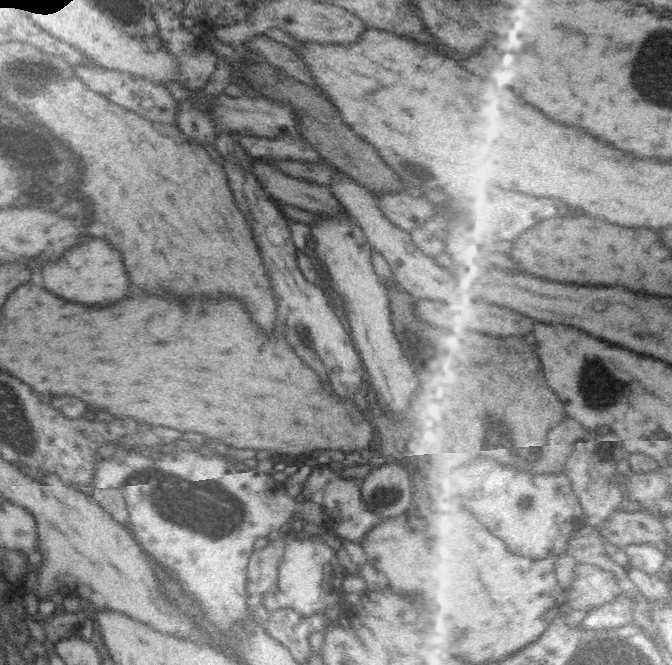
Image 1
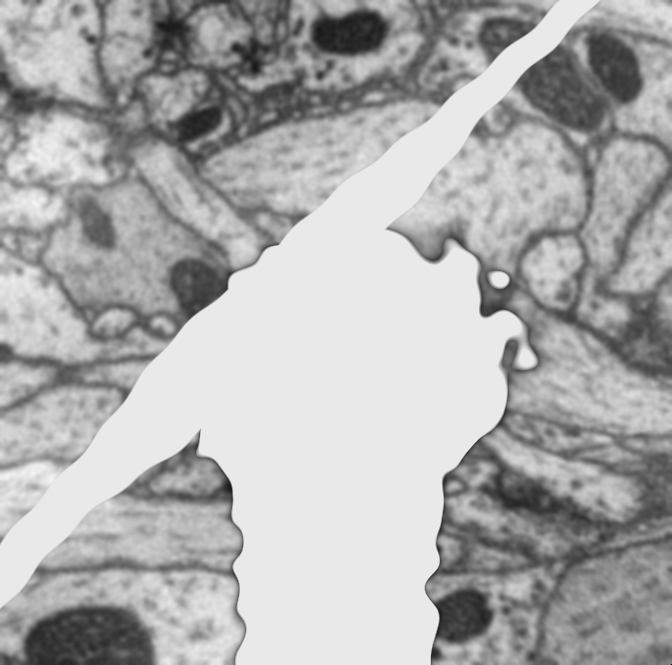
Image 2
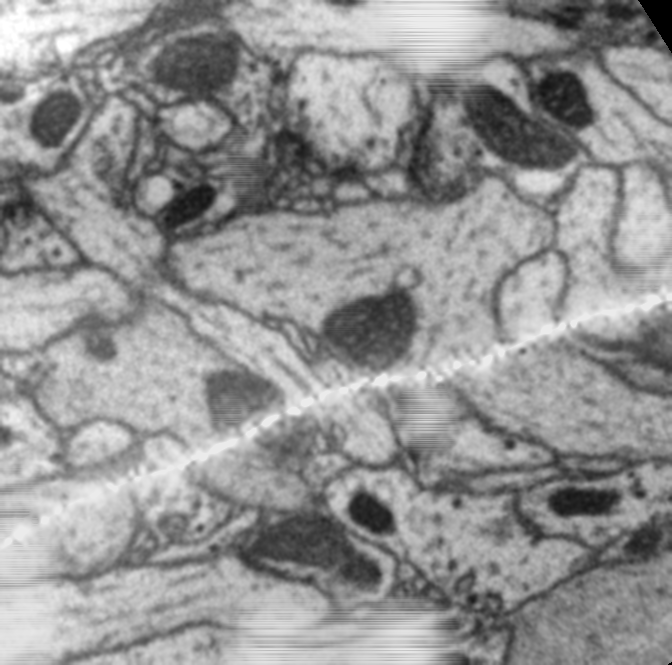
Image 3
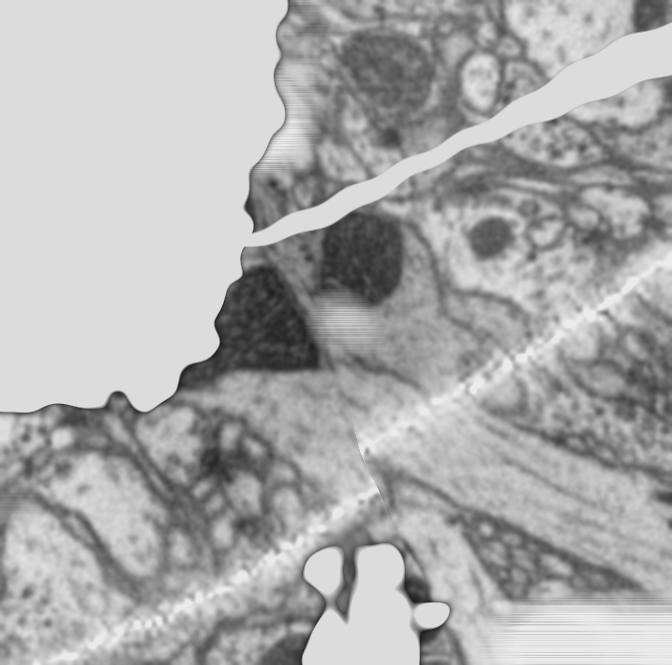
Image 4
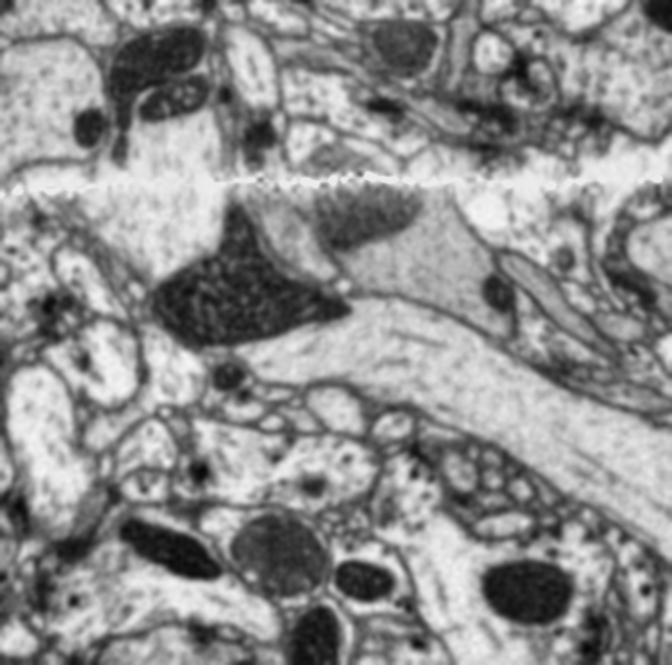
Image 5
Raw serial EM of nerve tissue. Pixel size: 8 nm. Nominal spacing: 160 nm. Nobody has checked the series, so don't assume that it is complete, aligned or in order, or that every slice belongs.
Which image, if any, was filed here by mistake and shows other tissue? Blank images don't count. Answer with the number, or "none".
none

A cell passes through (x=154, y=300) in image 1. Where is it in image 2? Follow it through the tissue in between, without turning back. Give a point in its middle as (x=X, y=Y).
(x=341, y=170)

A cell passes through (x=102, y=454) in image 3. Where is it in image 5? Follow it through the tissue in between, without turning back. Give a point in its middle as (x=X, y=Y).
(x=576, y=295)

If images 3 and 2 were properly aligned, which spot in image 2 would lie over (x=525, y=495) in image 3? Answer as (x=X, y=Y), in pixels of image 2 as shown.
(x=551, y=467)

